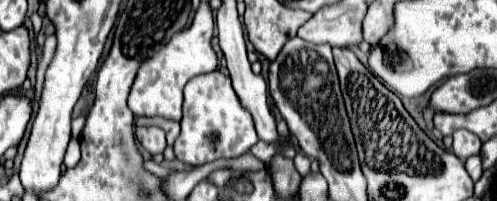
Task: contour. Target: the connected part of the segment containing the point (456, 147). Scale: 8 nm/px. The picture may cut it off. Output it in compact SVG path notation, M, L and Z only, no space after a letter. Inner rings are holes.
M457 130L453 134L453 152L461 158L461 160L467 160L469 156L477 154L481 150L481 140L473 134L473 132L467 132L467 130Z

